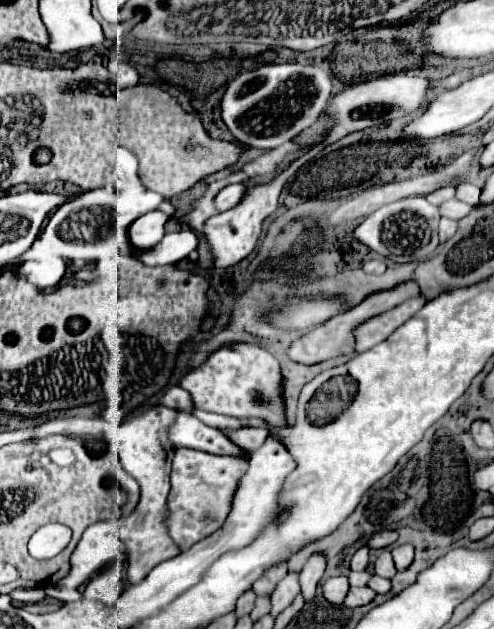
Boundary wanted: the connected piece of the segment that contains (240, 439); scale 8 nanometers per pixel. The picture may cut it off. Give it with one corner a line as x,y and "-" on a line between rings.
239,429
239,431
223,431
237,447
245,449
247,453
261,447
261,443
269,437
269,431
265,429

